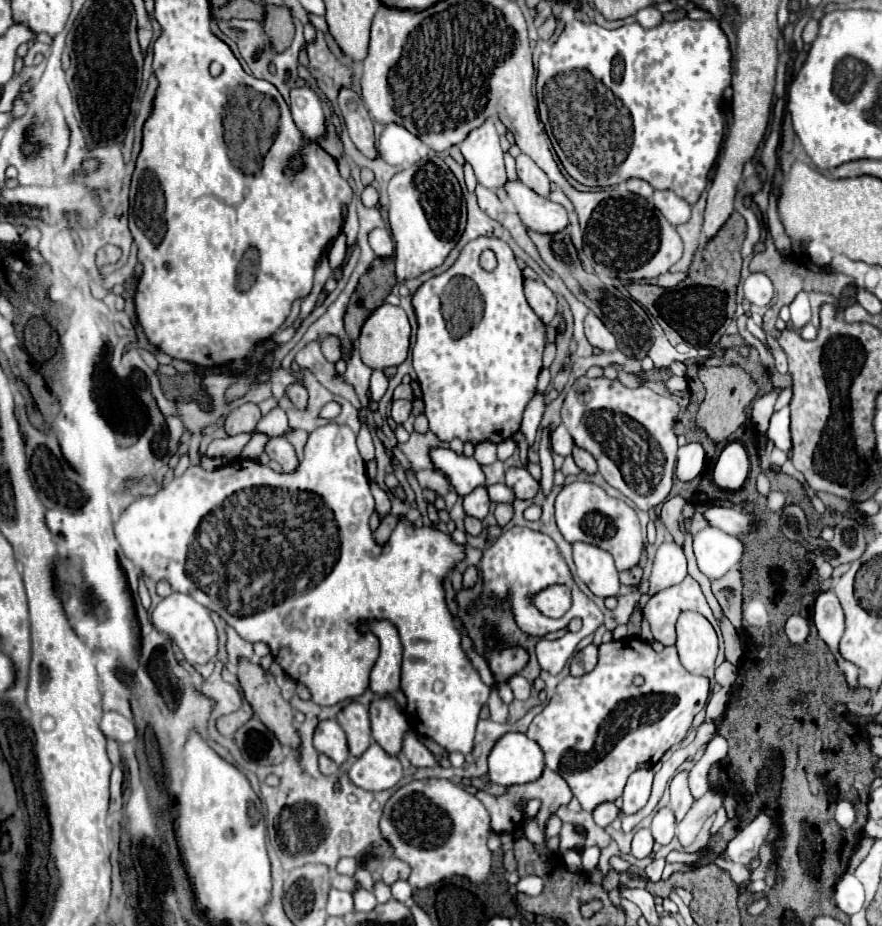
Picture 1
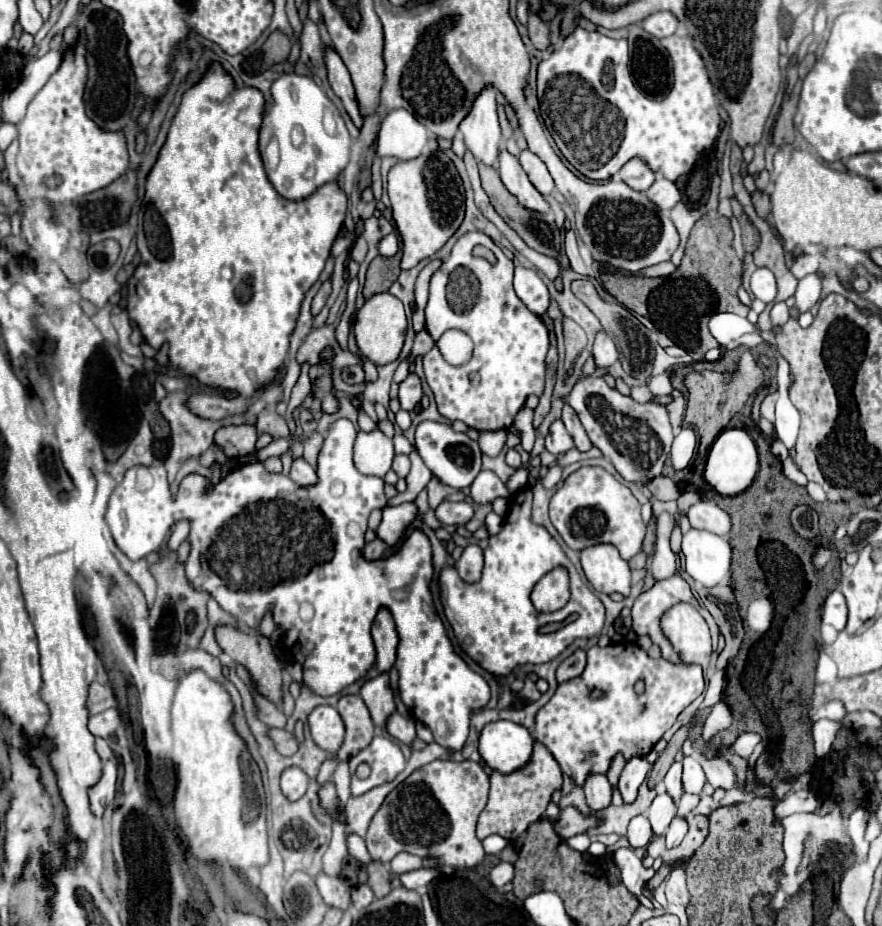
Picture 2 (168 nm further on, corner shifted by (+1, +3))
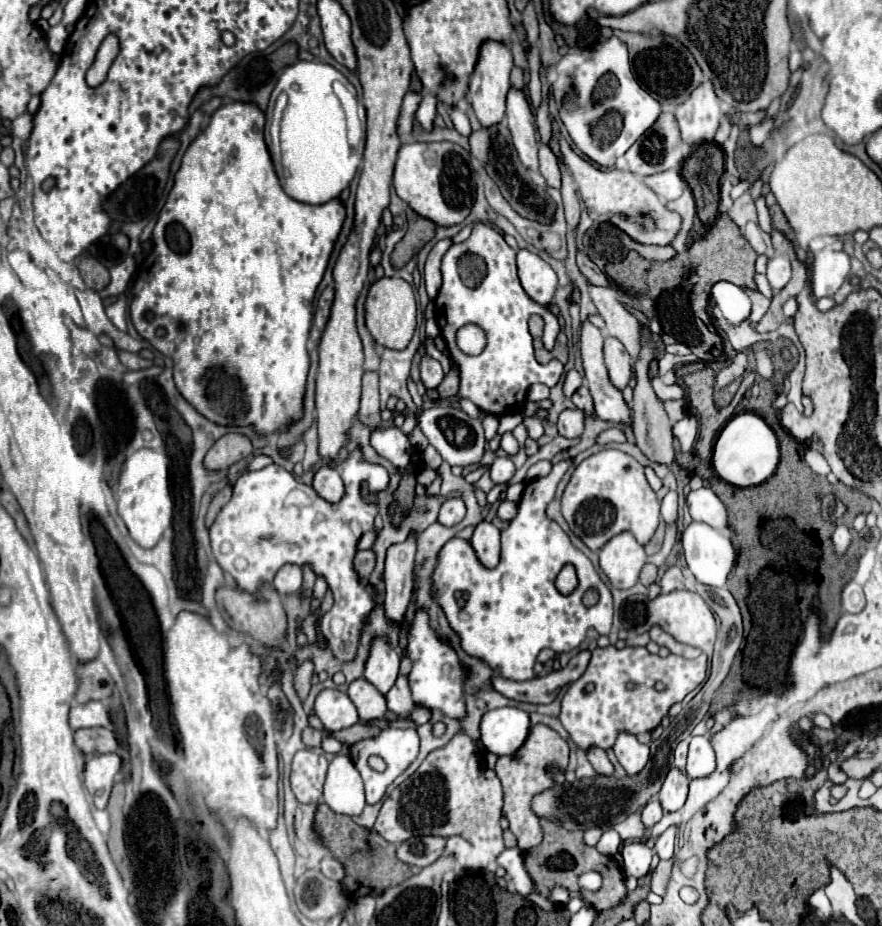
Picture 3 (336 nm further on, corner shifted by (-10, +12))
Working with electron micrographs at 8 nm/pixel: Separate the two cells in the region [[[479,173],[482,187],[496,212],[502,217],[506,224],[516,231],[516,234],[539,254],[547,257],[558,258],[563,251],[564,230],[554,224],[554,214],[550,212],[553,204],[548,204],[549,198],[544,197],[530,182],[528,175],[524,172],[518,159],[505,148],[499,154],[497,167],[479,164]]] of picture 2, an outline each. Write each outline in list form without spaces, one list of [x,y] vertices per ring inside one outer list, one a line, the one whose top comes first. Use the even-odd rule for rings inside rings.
[[[505,148],[499,154],[497,170],[502,184],[516,198],[519,206],[539,214],[550,212],[553,204],[548,204],[549,198],[536,190],[518,159]]]
[[[479,164],[479,173],[482,180],[482,187],[486,194],[488,194],[489,200],[494,206],[496,212],[502,217],[506,224],[516,231],[516,234],[539,254],[543,254],[547,257],[558,258],[563,251],[564,230],[561,230],[554,224],[554,214],[539,214],[532,210],[527,210],[523,206],[519,206],[516,198],[508,192],[508,189],[502,184],[500,180],[497,167],[486,166]]]

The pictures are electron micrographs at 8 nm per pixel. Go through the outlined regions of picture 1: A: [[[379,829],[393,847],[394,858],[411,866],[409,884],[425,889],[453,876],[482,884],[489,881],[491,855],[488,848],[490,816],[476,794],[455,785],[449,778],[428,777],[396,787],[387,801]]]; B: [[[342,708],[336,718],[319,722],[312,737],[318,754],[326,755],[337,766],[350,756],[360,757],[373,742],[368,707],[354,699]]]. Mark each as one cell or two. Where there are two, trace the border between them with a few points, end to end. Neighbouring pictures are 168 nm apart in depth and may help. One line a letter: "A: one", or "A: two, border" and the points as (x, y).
A: one
B: two, border (336, 717), (344, 733), (350, 755)

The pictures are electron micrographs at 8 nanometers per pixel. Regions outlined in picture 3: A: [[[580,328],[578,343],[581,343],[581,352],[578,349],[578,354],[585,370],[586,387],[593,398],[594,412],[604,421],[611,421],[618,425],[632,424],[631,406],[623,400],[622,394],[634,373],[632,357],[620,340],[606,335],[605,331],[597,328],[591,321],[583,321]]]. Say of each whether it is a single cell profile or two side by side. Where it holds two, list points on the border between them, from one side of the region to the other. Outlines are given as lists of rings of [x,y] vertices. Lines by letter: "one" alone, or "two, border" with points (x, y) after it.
A: two, border (605, 334), (603, 338), (603, 362), (608, 379), (621, 391)

